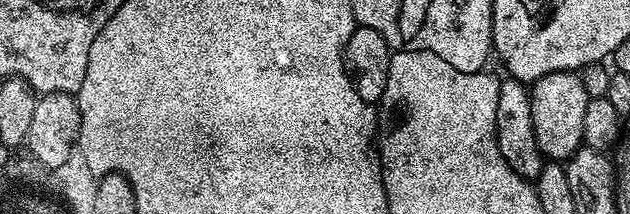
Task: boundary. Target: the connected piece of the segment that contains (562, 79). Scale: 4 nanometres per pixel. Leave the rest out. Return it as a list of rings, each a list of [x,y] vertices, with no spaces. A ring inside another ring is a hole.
[[[577,72],[549,73],[529,86],[532,107],[532,127],[536,143],[543,158],[554,163],[569,161],[578,149],[583,148],[582,124],[584,107],[588,107],[590,96],[584,91],[584,83]]]

